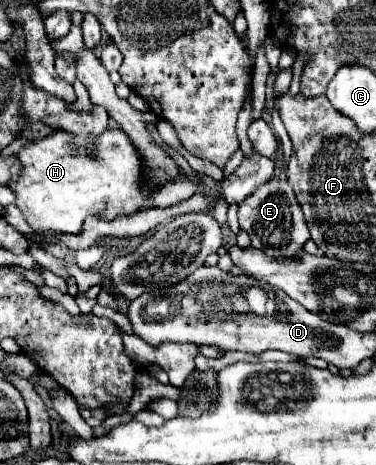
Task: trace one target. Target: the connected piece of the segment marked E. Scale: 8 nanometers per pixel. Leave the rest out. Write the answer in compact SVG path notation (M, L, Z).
M272 177L264 185L260 185L250 197L246 197L240 203L238 219L240 219L240 229L250 235L252 247L264 251L270 257L282 257L282 259L300 257L304 243L310 239L308 225L304 221L304 215L296 201L294 191L290 189L288 183L284 183L276 177Z

